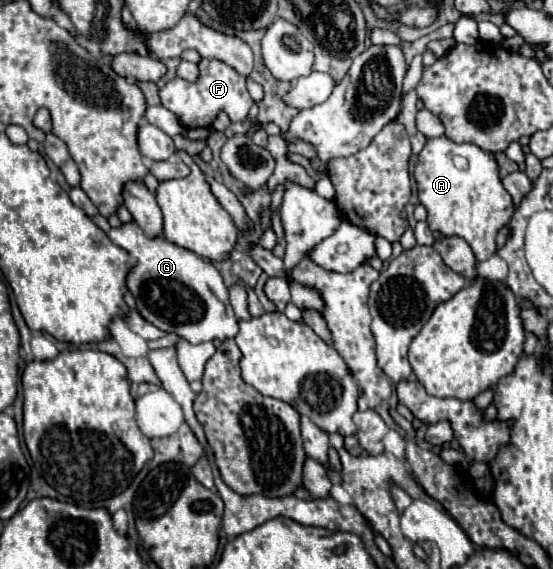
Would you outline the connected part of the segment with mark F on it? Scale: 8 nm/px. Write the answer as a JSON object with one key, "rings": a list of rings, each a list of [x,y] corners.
{"rings":[[[201,58],[197,66],[199,66],[199,78],[195,82],[173,78],[159,90],[161,106],[171,110],[181,120],[181,126],[187,130],[211,126],[219,112],[225,112],[231,122],[245,120],[249,114],[249,108],[253,106],[253,100],[245,86],[245,76],[241,76],[229,64],[213,58]]]}

